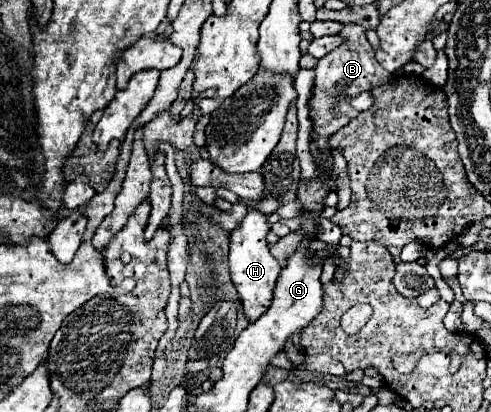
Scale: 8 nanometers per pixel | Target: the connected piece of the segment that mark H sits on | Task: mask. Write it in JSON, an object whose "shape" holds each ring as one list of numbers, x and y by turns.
{"shape":[[248,205,246,217,230,233,230,277,240,295,248,321,254,321,256,317,260,317,260,313,264,313,264,309,268,309,268,301,272,301,272,285,276,283,276,277,282,269,278,259,270,253,270,245,266,241,268,231,268,217,256,207]]}

